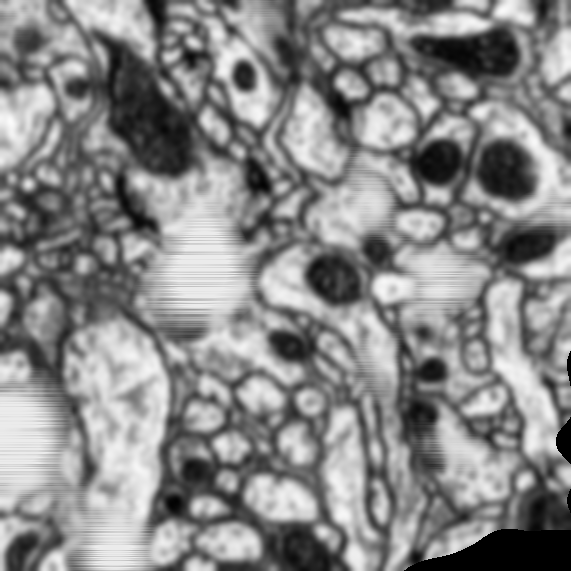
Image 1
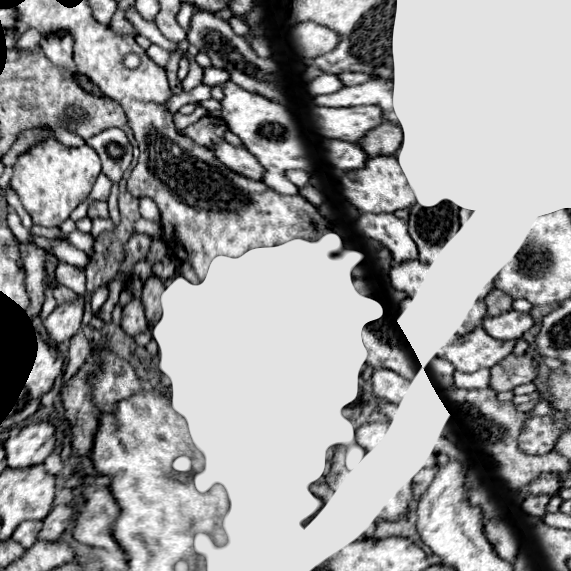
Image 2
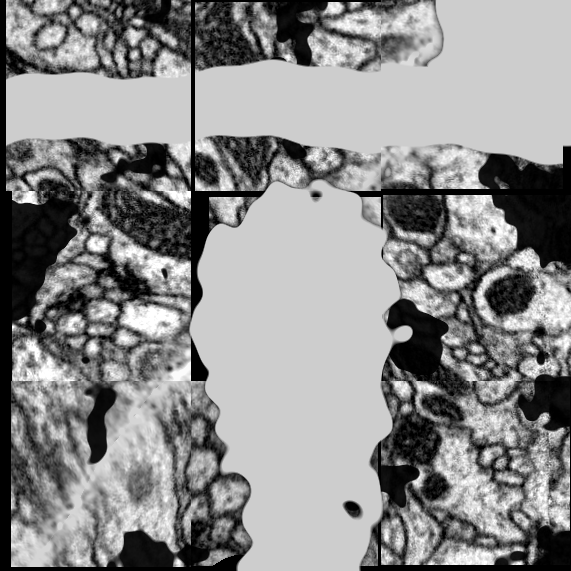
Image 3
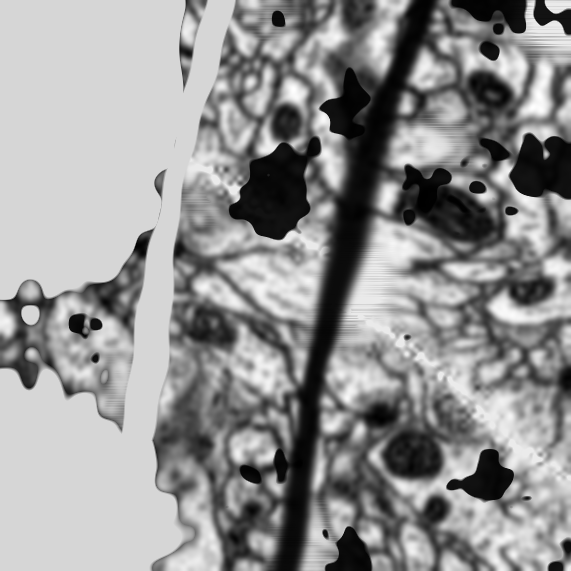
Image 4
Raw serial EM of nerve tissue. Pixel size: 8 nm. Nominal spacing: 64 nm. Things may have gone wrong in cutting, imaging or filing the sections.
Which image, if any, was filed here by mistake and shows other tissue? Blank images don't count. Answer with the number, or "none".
none

